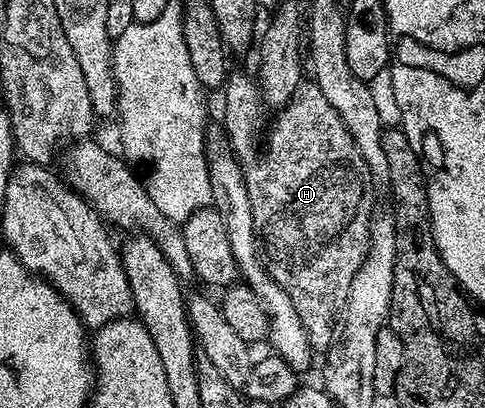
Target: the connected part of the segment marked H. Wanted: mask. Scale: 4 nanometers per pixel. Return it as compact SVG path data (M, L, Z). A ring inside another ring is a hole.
M230 74L225 80L223 94L229 99L237 99L233 107L225 111L225 131L229 134L226 135L227 142L233 147L233 156L239 161L245 178L267 273L281 286L283 293L287 293L291 305L295 305L295 313L299 313L299 321L303 321L307 341L314 352L328 352L339 335L339 320L345 310L345 302L349 300L351 281L355 281L355 273L359 273L359 265L363 265L369 252L369 225L375 207L365 203L365 190L371 187L371 183L363 157L351 133L347 133L347 125L343 125L339 113L335 113L327 97L323 97L317 83L302 82L291 101L276 112L277 120L269 131L265 151L261 151L261 143L257 140L262 108L245 107L241 100L258 98L259 87L254 76Z

